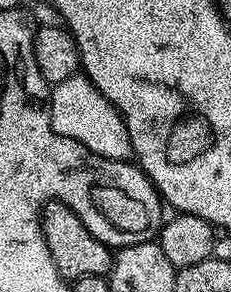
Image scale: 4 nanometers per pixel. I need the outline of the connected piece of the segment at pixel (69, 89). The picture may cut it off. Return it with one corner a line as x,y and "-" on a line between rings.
81,72
72,74
50,91
50,126
60,136
76,139
88,151
108,158
109,161
130,161
134,156
128,139
126,124
118,108
94,86

